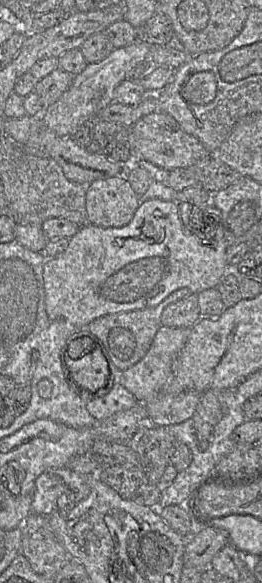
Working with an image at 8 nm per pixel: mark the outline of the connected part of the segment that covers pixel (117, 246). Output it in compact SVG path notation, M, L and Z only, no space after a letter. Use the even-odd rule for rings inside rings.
M153 199L142 201L138 207L133 219L130 223L123 227L114 228L102 228L92 224L85 224L80 227L79 231L70 238L67 249L55 258L47 258L44 264L43 280L45 289L45 308L50 320L65 320L77 329L85 328L91 321L103 317L108 314L115 314L126 311L140 310L154 308L164 301L173 292L188 288L193 294L198 294L201 291L216 288L222 277L229 271L229 267L226 261L226 250L228 243L225 239L225 231L221 224L217 226L218 230L218 245L214 240L214 220L210 219L208 215L207 204L201 204L199 208L196 206L191 207L190 204L179 204L176 201L164 201L160 199ZM204 213L208 215L209 225L207 228L201 226L199 222L199 214Z

